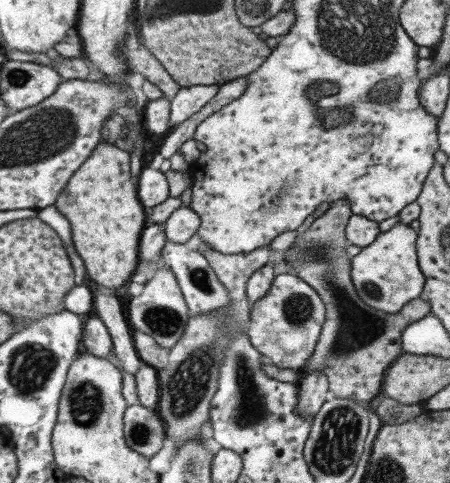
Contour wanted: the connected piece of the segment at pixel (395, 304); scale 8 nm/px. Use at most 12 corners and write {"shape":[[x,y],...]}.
{"shape":[[402,223],[349,259],[358,297],[393,314],[425,277]]}

